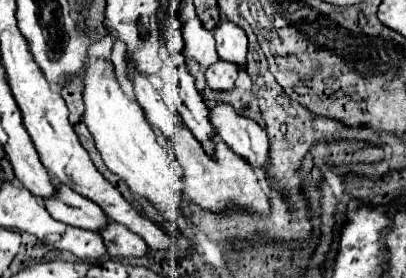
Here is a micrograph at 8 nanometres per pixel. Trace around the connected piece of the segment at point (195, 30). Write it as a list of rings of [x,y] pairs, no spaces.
[[[194,16],[184,22],[184,42],[188,44],[188,48],[184,48],[186,56],[198,60],[202,70],[206,70],[210,64],[214,64],[218,60],[218,52],[214,46],[216,40],[214,40],[212,32],[204,28],[200,18]]]

